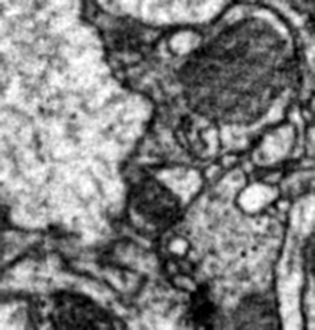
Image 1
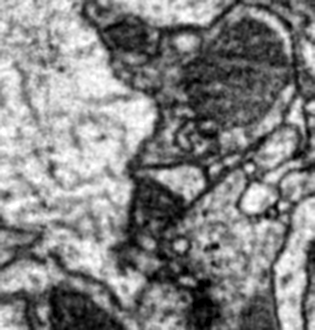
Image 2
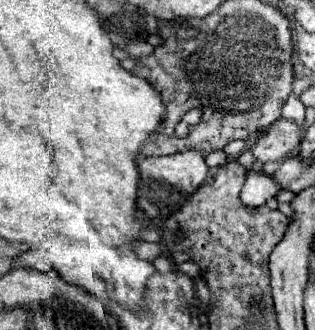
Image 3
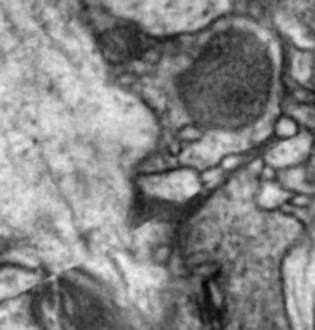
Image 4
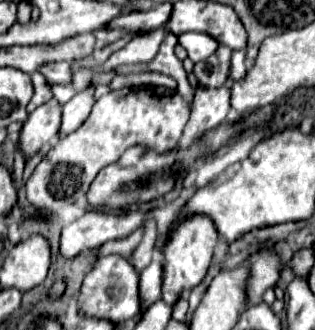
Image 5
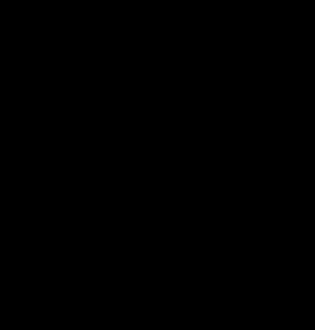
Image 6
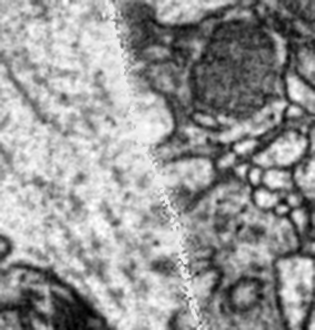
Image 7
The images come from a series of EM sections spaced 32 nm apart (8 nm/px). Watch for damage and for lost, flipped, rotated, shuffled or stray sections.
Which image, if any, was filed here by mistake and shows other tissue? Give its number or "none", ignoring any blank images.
5

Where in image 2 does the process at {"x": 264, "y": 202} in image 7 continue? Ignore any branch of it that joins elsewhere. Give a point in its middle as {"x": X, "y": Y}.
{"x": 258, "y": 197}

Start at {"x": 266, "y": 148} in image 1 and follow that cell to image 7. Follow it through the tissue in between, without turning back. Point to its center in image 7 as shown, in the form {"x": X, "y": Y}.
{"x": 291, "y": 145}

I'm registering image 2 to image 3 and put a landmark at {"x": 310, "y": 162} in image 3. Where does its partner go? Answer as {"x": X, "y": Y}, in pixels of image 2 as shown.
{"x": 312, "y": 172}

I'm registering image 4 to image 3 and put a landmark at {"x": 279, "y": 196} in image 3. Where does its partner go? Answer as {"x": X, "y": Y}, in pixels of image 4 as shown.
{"x": 290, "y": 200}

